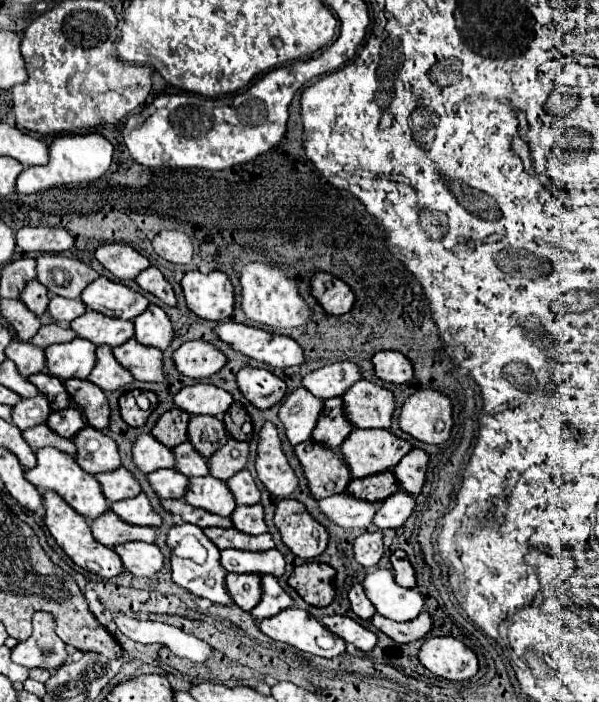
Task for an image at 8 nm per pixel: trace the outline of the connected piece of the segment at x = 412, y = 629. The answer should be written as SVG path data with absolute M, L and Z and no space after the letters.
M422 611L414 621L406 621L406 623L390 621L390 619L376 613L370 619L370 623L374 627L378 627L380 631L384 631L388 637L392 637L398 643L412 643L412 641L424 639L434 629L434 619L428 611Z

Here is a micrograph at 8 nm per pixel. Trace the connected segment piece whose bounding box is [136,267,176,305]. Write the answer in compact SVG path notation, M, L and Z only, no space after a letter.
M148 267L146 271L142 271L136 277L136 283L140 285L140 289L156 295L158 299L162 299L166 305L176 305L176 295L172 285L166 281L166 277L160 273L160 269L156 267Z

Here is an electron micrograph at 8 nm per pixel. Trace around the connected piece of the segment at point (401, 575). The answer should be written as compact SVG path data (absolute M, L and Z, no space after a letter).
M398 549L392 553L390 561L392 561L392 569L396 573L396 581L404 587L416 587L416 571L414 571L408 555L402 549Z

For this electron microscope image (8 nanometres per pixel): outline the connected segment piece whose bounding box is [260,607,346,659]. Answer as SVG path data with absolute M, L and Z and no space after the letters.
M290 607L274 617L262 619L260 629L276 641L326 659L332 659L346 651L346 641L330 633L316 617L298 607Z

